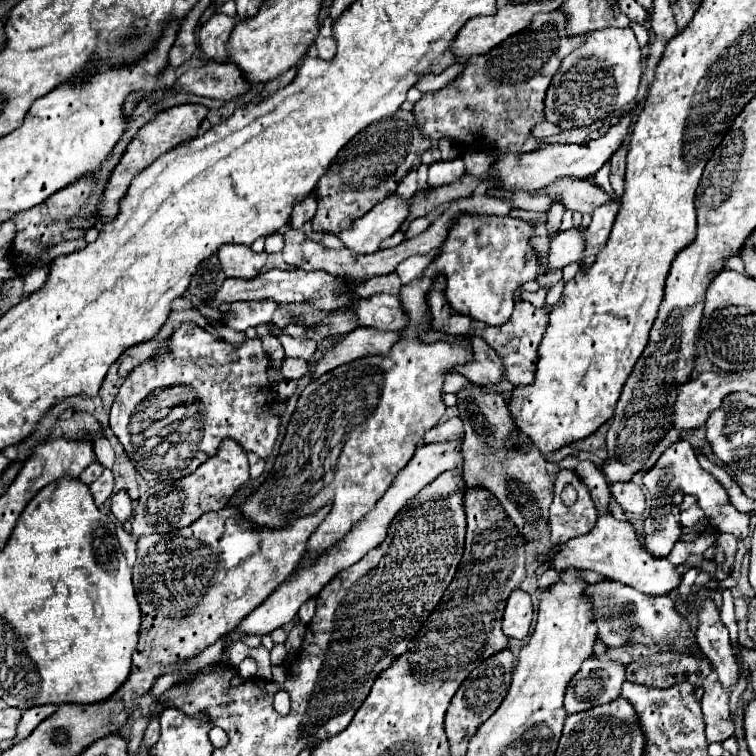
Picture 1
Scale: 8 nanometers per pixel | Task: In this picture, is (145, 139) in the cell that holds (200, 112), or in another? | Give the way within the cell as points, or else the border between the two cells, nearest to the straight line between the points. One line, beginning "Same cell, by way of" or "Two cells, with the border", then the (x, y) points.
Same cell, by way of (195, 107), (178, 121)

